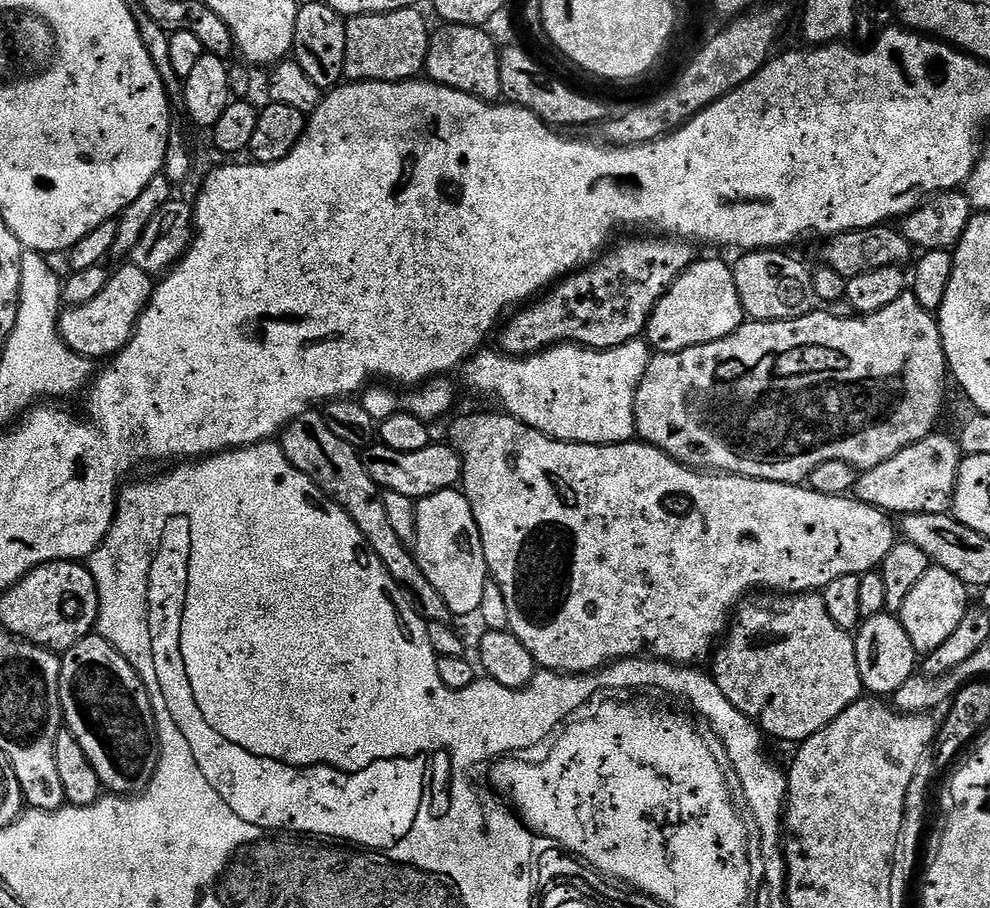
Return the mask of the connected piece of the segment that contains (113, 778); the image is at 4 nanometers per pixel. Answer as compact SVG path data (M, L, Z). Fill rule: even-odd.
M99 634L82 638L60 661L60 705L64 711L67 731L78 738L82 754L90 758L94 774L98 774L101 785L109 793L129 798L141 793L154 778L160 761L160 745L156 739L156 716L152 713L152 699L142 678L118 654L111 642Z

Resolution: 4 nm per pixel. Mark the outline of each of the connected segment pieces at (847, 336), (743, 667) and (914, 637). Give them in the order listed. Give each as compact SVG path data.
M911 294L894 298L890 306L869 316L859 314L847 320L844 316L831 316L828 312L813 310L807 316L793 320L754 320L740 325L734 334L718 342L702 346L690 346L681 352L661 352L653 355L646 374L636 391L634 418L636 436L643 443L652 444L658 450L670 454L672 460L687 468L711 470L716 474L745 476L755 480L769 480L779 484L800 484L811 477L812 472L822 466L822 462L846 462L851 468L863 470L894 458L898 450L933 435L940 411L944 408L944 387L950 384L948 359L940 337L940 322L933 313L928 312Z
M816 592L756 594L745 599L731 617L726 635L711 657L711 664L710 675L715 680L720 693L726 698L726 702L730 702L730 706L742 710L742 714L746 714L746 718L750 718L763 730L765 737L772 739L773 736L776 740L796 740L795 742L809 740L814 734L818 734L823 728L830 726L830 722L834 722L834 718L838 718L838 714L842 714L842 710L849 708L855 700L861 699L866 692L862 682L862 674L858 674L858 654L856 653L853 633L842 630L842 626L834 626L834 618L830 618L830 614L826 611L826 602L823 595Z
M929 566L914 590L910 590L906 602L902 602L902 610L898 614L906 634L910 634L910 642L914 642L916 653L927 654L938 650L938 646L942 646L942 642L946 642L946 638L950 638L950 634L958 630L970 607L968 595L968 585L950 574L950 570Z

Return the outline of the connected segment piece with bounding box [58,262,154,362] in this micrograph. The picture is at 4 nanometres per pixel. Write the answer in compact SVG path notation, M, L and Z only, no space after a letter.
M131 262L121 264L124 265L117 272L113 271L109 275L106 290L102 290L98 298L77 308L65 307L60 314L58 327L66 346L93 362L99 362L103 356L111 358L128 345L140 315L152 299L154 280L149 272Z

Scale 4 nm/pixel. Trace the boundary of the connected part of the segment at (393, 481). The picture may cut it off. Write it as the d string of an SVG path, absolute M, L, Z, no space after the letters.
M373 442L370 447L363 449L364 465L370 478L374 478L376 485L384 492L406 494L406 498L419 502L430 494L456 488L461 483L464 464L451 443L443 443L433 442L422 450L414 450L414 454L402 454L402 450L390 450L390 446Z

